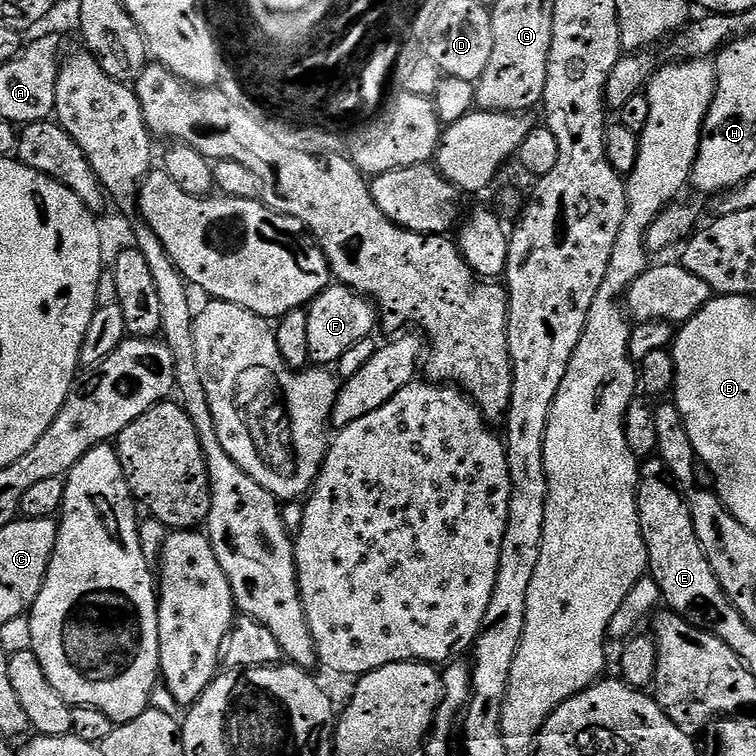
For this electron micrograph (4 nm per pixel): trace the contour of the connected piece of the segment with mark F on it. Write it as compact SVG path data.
M329 286L307 305L308 333L312 364L316 366L339 365L342 354L354 346L354 342L367 340L378 328L378 309L367 296L356 292L353 288Z

